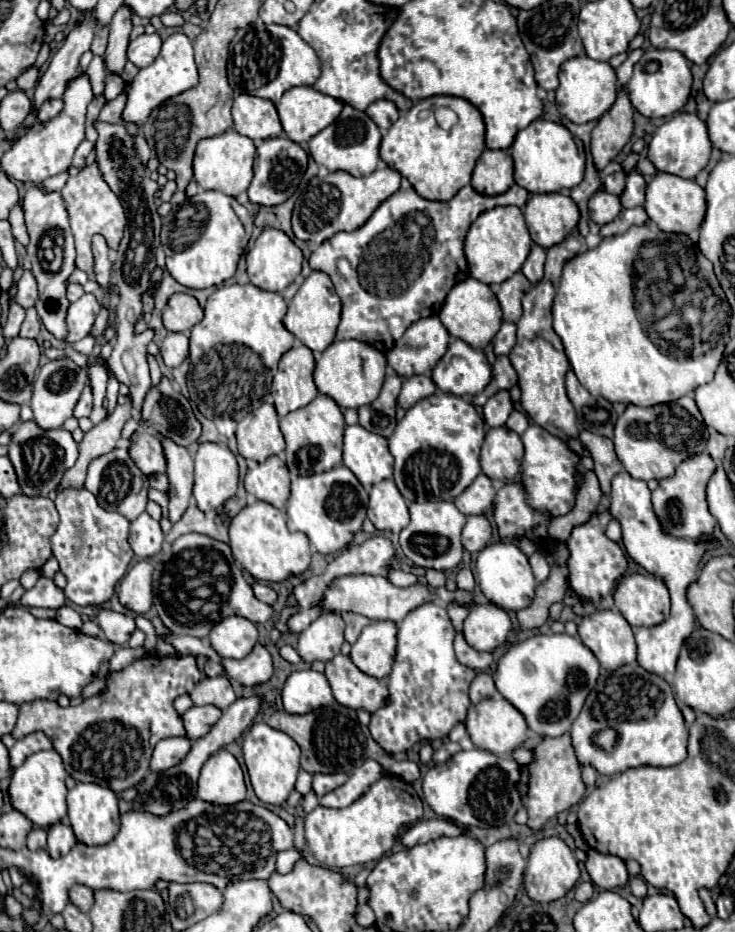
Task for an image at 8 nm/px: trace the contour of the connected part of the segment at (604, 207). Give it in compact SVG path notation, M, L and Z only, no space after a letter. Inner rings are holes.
M597 192L593 194L593 198L589 200L589 218L603 226L607 222L613 222L617 218L617 214L621 212L621 202L619 196L609 194L609 192Z

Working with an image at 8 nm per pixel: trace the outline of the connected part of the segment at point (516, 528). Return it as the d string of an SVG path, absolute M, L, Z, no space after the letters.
M503 484L495 498L495 522L499 526L501 540L513 542L515 536L525 534L529 528L549 522L549 516L527 506L521 484Z

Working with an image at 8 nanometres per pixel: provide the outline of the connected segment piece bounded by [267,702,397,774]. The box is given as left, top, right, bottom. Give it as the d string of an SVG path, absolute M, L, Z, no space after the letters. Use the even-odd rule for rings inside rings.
M331 704L325 708L317 708L315 712L309 714L289 714L289 712L273 712L273 716L267 720L269 726L289 734L301 748L301 768L317 774L333 774L333 772L351 772L357 766L361 766L365 760L377 760L385 772L393 772L397 762L391 754L381 750L377 742L371 738L369 728L363 726L357 720L357 712L341 706L341 704Z

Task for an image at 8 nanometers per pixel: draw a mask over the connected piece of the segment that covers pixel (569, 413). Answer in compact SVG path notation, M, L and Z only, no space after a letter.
M537 282L531 286L531 290L523 296L523 316L517 322L517 344L513 346L509 358L519 374L519 386L521 386L521 406L527 412L527 416L547 428L553 434L559 434L559 438L567 440L569 436L577 438L577 416L571 400L565 392L565 372L569 370L569 360L563 352L561 338L555 334L551 326L551 304L555 296L555 286L551 282Z

